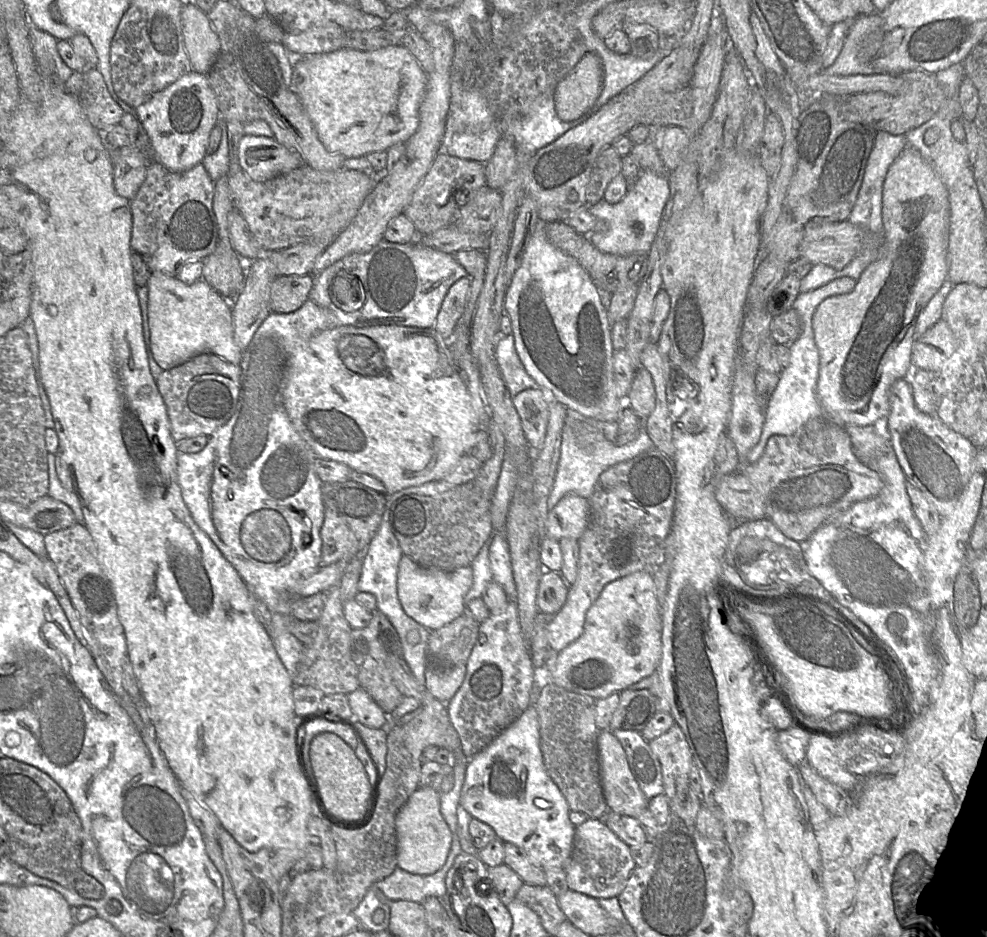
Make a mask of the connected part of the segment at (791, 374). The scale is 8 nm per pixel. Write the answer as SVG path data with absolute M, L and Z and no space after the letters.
M851 277L836 278L818 289L806 293L800 292L794 301L792 308L797 311L800 317L802 331L799 337L789 345L789 365L782 368L779 373L779 382L766 404L765 422L760 439L748 453L745 462L756 462L762 456L769 438L773 435L792 435L810 419L823 416L822 406L816 393L819 375L819 351L814 340L813 315L819 304L826 298L850 293L856 283L857 280Z

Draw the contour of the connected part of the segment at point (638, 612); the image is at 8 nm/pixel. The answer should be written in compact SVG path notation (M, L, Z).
M637 571L607 584L586 613L582 635L555 654L547 679L596 700L620 693L658 670L662 619L653 575Z

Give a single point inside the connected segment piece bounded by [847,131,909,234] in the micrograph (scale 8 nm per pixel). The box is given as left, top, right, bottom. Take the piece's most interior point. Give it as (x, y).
(867, 212)

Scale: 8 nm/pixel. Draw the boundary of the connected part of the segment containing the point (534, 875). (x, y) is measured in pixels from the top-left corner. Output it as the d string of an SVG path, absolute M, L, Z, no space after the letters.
M504 842L504 862L525 884L547 886L544 870L536 865L518 846Z

